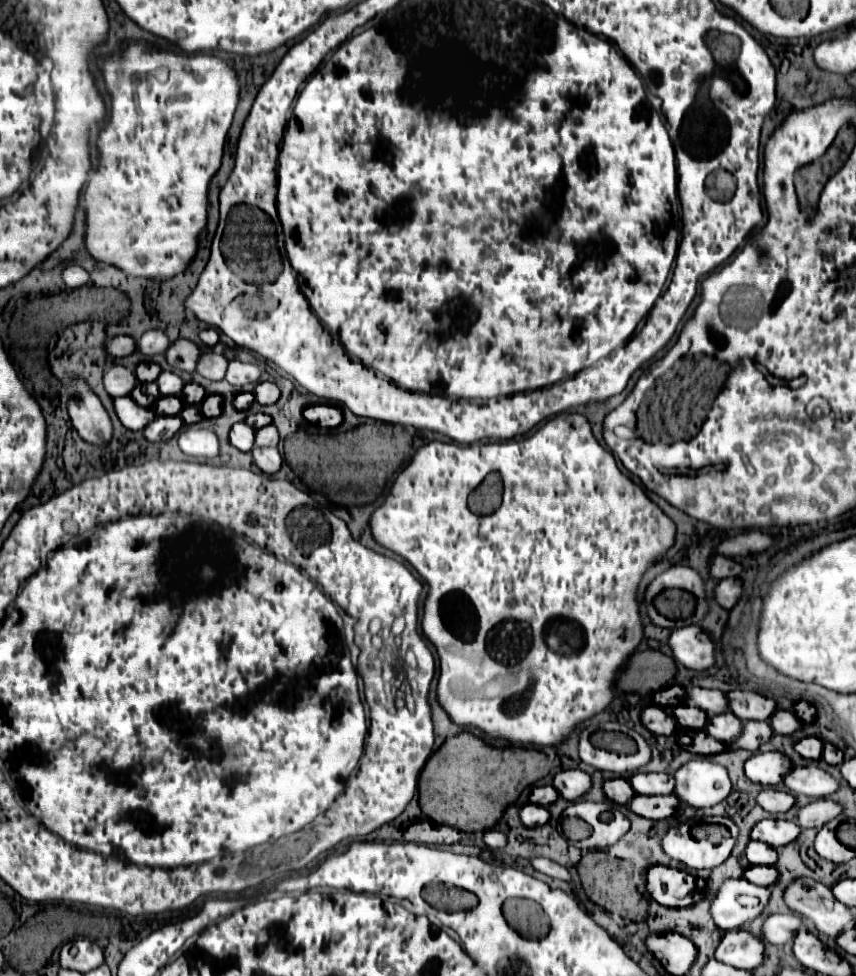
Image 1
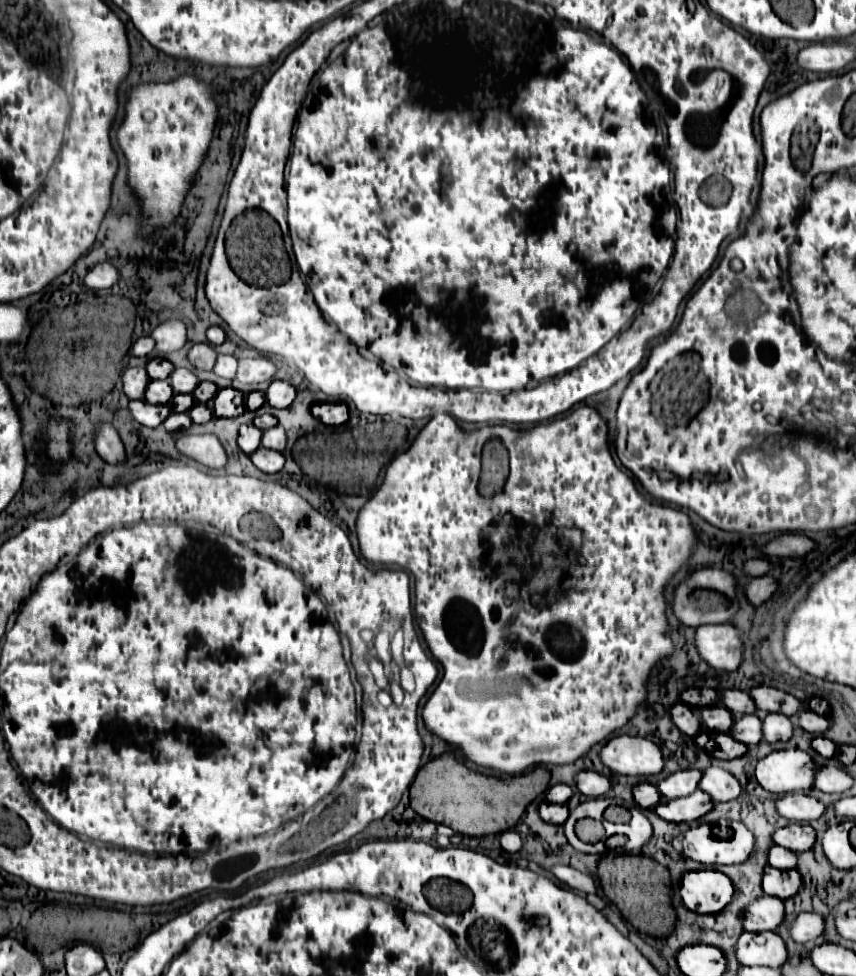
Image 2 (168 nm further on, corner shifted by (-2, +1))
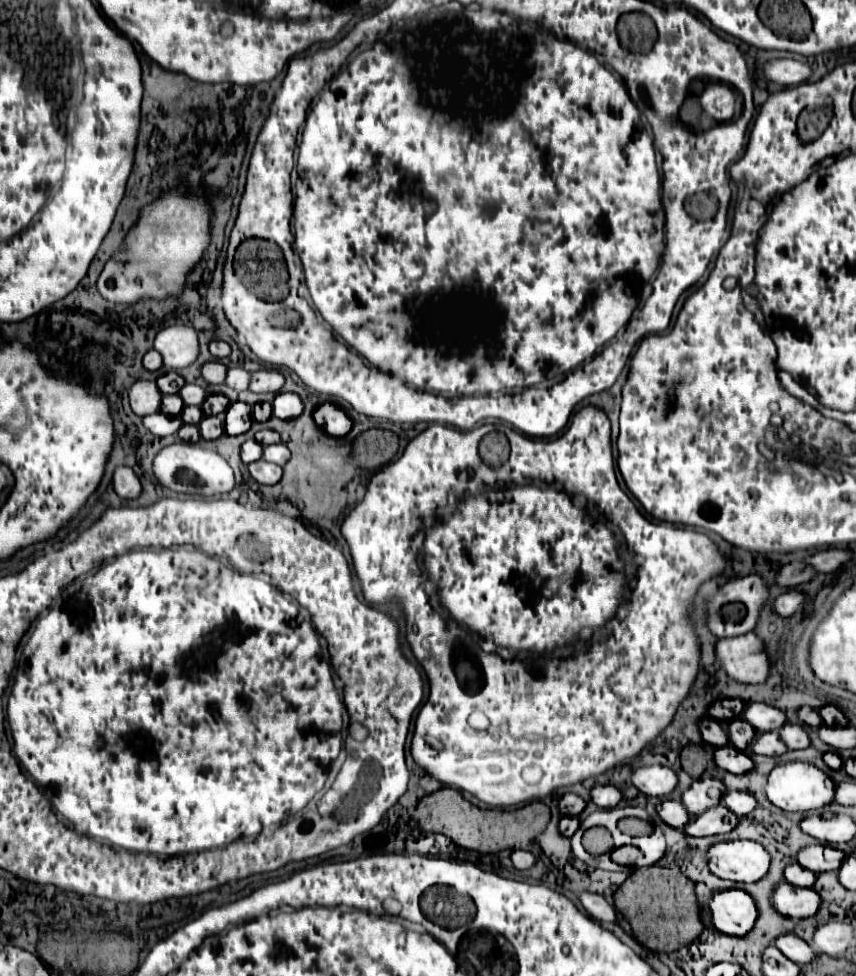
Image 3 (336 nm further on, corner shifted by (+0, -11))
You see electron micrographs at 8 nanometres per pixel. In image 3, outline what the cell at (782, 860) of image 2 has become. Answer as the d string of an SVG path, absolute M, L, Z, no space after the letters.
M791 863L787 869L785 869L785 881L795 885L795 887L813 887L817 875L805 867L801 867L799 863Z

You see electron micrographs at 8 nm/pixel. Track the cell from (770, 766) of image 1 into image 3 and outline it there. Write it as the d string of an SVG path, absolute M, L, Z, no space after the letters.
M785 763L775 767L769 773L769 781L767 781L767 797L771 803L775 803L779 809L783 811L813 811L813 809L821 809L825 805L833 803L833 793L835 793L835 783L827 777L827 773L823 773L821 769L817 769L811 763Z

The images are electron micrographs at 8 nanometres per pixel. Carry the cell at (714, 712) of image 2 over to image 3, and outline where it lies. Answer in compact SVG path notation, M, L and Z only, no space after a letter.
M735 719L727 725L729 735L731 735L731 743L741 749L741 751L749 751L749 743L753 743L753 735L757 733L749 723L745 723L745 719Z

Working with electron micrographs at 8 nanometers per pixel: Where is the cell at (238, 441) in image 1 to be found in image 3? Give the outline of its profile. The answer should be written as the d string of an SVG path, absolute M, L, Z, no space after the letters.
M249 439L241 445L241 461L243 463L253 463L253 461L259 461L263 457L263 445L257 443L255 439Z

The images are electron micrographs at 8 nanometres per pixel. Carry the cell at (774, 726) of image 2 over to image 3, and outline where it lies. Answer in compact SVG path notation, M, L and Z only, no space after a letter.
M785 725L781 731L779 731L781 739L787 743L787 747L793 751L793 749L807 749L811 745L811 739L809 739L809 733L801 727L801 725Z

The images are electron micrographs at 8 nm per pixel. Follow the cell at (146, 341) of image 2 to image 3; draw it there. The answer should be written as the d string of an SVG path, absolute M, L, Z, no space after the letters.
M155 349L147 351L145 357L143 357L143 365L145 365L145 369L149 369L149 371L157 371L157 369L161 369L163 359L161 359L159 351L155 351Z

